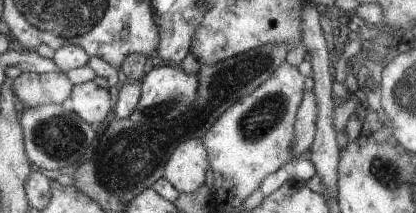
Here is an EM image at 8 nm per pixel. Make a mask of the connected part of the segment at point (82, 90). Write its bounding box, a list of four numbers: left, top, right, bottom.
[69,80,110,127]

